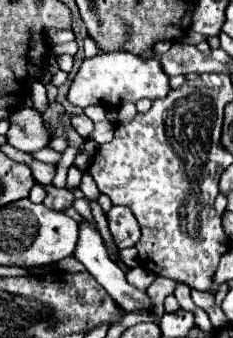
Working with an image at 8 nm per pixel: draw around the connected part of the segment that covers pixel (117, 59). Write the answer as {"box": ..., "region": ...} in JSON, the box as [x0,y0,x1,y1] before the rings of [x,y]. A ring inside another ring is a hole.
{"box":[68,43,170,109],"region":[[[156,43],[148,59],[132,55],[128,51],[100,53],[92,59],[84,59],[70,85],[68,101],[82,109],[88,105],[104,105],[104,107],[120,109],[120,105],[126,101],[138,103],[140,99],[150,99],[150,101],[164,99],[170,93],[170,77],[164,73],[160,65],[160,57],[168,51],[168,47],[170,43]]]}

